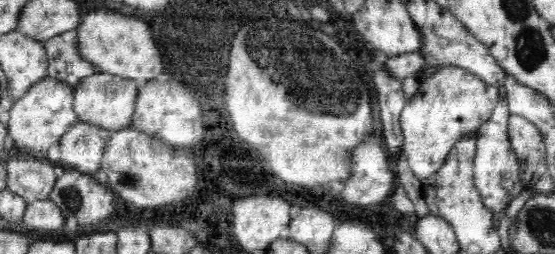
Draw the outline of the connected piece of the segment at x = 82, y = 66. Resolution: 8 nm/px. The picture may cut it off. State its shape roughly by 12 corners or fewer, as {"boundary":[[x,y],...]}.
{"boundary":[[77,29],[42,42],[48,77],[76,86],[96,72]]}

